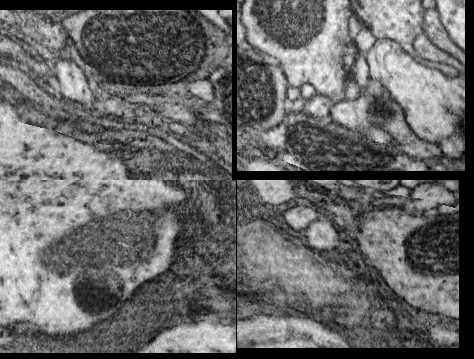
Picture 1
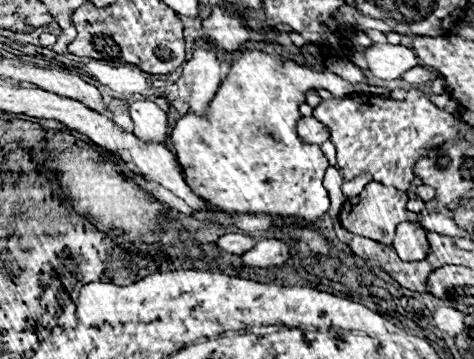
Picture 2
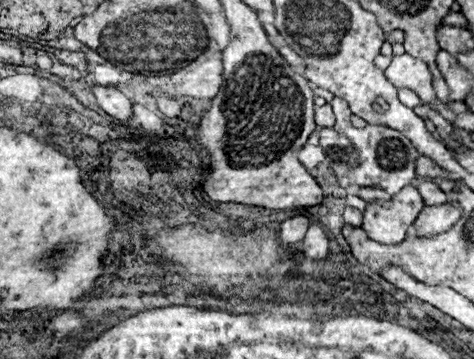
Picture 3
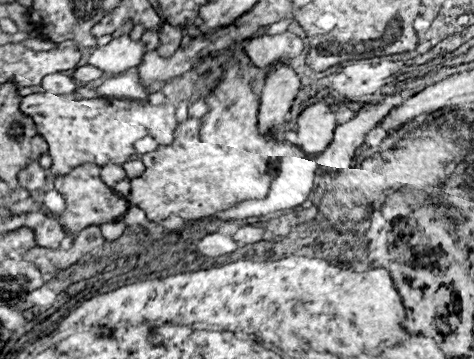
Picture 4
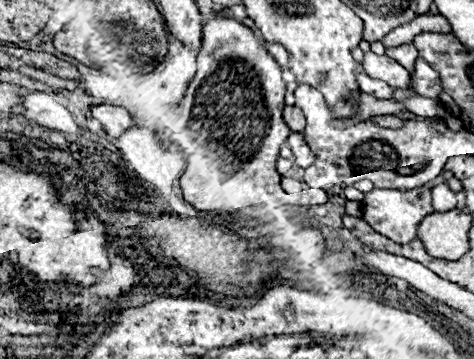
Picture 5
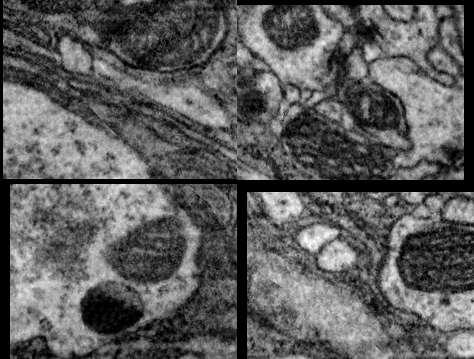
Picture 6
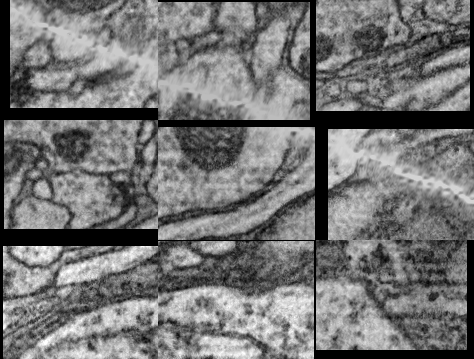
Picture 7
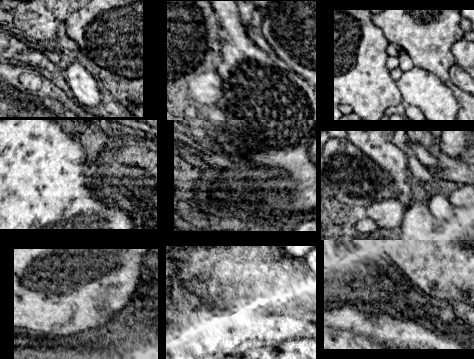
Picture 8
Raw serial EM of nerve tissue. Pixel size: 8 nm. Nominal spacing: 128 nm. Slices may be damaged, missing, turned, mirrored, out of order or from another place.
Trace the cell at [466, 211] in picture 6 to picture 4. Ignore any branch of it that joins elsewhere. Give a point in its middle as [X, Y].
[49, 234]

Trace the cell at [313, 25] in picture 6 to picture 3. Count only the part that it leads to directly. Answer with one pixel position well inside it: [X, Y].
[311, 11]

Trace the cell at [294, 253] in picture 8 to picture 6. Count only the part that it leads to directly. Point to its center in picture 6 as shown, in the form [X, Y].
[311, 238]

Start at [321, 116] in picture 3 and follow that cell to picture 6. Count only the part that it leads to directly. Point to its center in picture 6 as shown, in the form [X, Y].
[331, 108]

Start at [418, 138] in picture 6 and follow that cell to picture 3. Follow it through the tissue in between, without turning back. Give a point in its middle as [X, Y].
[404, 71]

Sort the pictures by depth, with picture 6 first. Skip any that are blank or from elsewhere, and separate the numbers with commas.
6, 1, 8, 3, 5, 7, 2, 4

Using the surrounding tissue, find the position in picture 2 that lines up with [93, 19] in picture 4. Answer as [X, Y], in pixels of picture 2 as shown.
[401, 13]

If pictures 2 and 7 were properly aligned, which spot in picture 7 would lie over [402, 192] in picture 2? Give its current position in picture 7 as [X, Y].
[62, 175]

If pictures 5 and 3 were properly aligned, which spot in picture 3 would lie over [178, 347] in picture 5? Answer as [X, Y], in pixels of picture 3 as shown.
[165, 342]

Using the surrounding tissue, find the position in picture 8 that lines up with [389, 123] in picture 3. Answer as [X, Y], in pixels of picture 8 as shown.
[392, 137]

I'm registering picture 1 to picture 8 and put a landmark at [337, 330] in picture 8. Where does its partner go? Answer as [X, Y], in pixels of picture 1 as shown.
[328, 340]

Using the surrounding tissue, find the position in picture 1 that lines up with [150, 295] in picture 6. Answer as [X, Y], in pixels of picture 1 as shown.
[138, 279]

